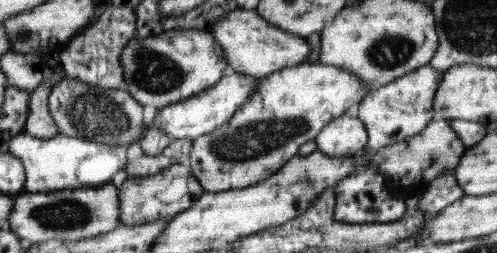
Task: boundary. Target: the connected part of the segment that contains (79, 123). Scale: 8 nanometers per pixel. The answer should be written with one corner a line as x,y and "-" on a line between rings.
65,74
50,88
47,100
50,114
62,135
100,144
131,144
143,140
142,104
123,89
95,88

